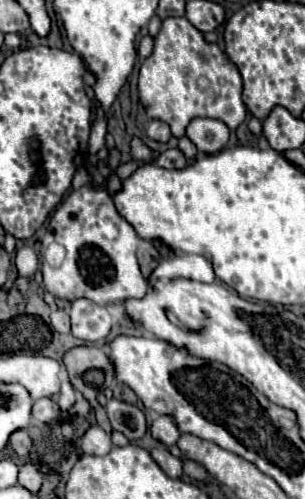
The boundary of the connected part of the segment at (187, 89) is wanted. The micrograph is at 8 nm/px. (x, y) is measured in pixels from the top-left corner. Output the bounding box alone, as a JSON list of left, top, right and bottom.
[137,17,247,137]

